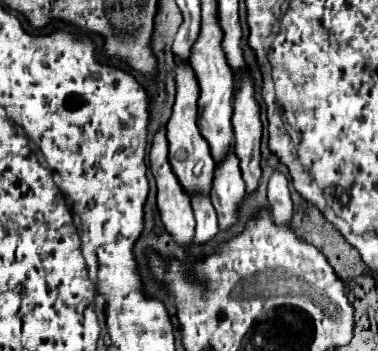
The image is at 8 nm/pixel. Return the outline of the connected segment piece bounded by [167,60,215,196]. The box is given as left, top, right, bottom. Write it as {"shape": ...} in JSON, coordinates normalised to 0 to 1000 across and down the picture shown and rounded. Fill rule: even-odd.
{"shape":[[[468,171],[468,279],[458,302],[458,325],[442,353],[442,399],[447,399],[447,467],[484,530],[484,541],[505,558],[505,547],[553,547],[558,541],[558,490],[569,479],[563,444],[553,433],[553,410],[532,387],[521,365],[521,279],[526,245],[511,211],[511,194],[479,182]],[[516,473],[532,473],[532,496],[516,496]]]}

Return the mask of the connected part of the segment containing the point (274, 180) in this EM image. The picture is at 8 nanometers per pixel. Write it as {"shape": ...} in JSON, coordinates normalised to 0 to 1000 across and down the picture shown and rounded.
{"shape":[[[728,490],[717,501],[706,564],[712,564],[717,598],[722,598],[722,627],[733,638],[749,638],[749,644],[765,638],[770,615],[775,615],[775,575],[770,575],[759,507],[743,490]]]}

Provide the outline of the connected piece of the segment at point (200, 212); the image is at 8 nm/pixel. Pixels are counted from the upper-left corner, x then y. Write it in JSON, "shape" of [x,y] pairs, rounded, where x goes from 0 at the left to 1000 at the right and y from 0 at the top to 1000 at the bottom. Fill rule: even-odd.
{"shape":[[[532,553],[505,558],[505,587],[511,587],[511,604],[516,604],[516,627],[521,627],[516,695],[548,695],[579,661],[569,593],[563,593],[558,570],[548,558],[532,558]]]}

